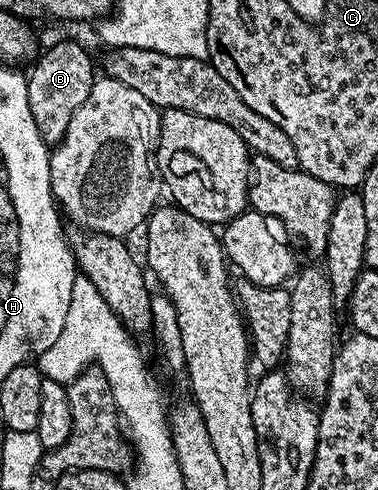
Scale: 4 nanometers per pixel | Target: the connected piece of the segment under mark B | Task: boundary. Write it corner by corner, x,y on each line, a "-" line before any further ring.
55,43
43,56
41,55
34,60
35,68
27,75
29,109
33,113
33,121
37,121
37,133
41,133
47,144
54,145
65,137
65,129
69,129
69,121
73,121
73,113
77,113
77,109
85,105
85,97
89,97
97,78
97,67
96,64
95,67
91,64
90,53
79,43

